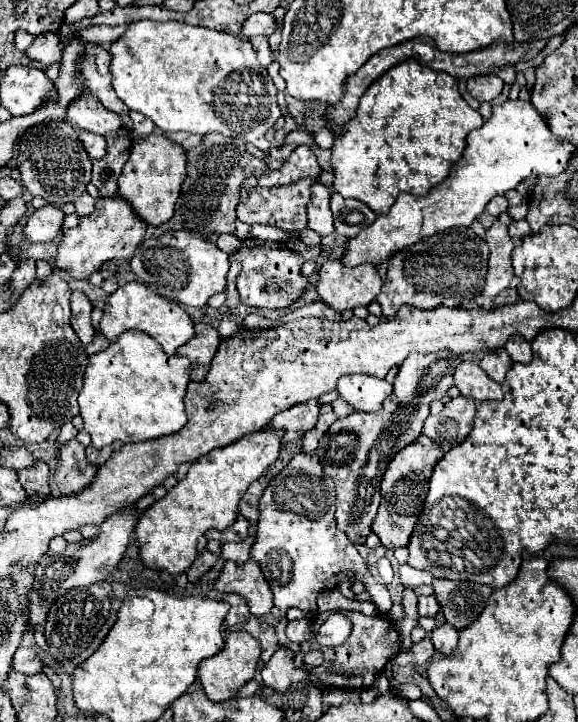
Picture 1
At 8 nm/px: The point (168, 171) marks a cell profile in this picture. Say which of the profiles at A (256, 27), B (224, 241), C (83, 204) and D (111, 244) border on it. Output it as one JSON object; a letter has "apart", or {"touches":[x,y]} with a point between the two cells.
{"A":"apart","B":"apart","C":"apart","D":{"touches":[132,209]}}

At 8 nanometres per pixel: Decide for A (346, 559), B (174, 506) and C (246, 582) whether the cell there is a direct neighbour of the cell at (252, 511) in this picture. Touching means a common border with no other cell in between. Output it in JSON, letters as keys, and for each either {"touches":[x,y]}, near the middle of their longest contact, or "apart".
{"A":{"touches":[258,509]},"B":{"touches":[242,496]},"C":"apart"}

